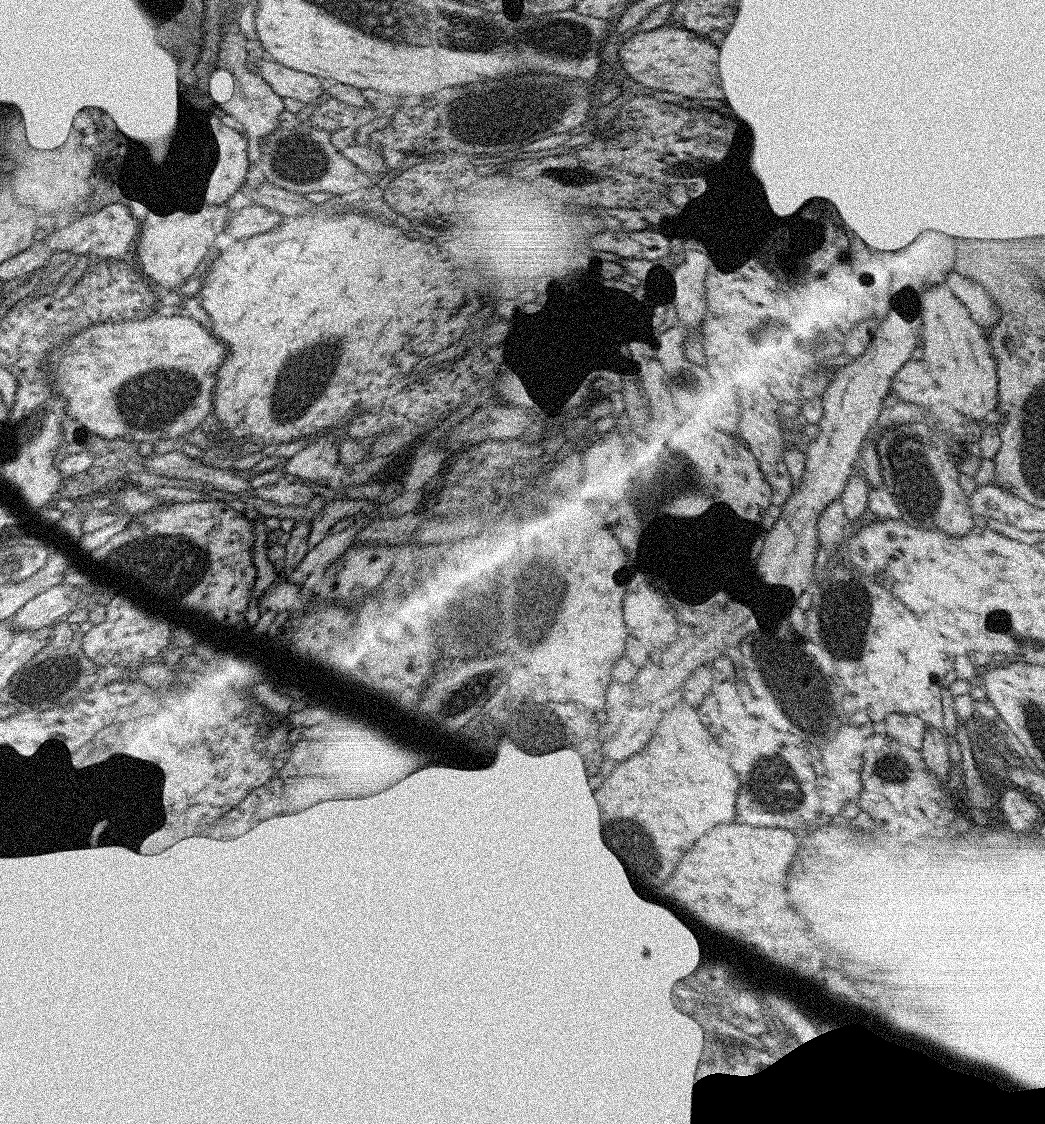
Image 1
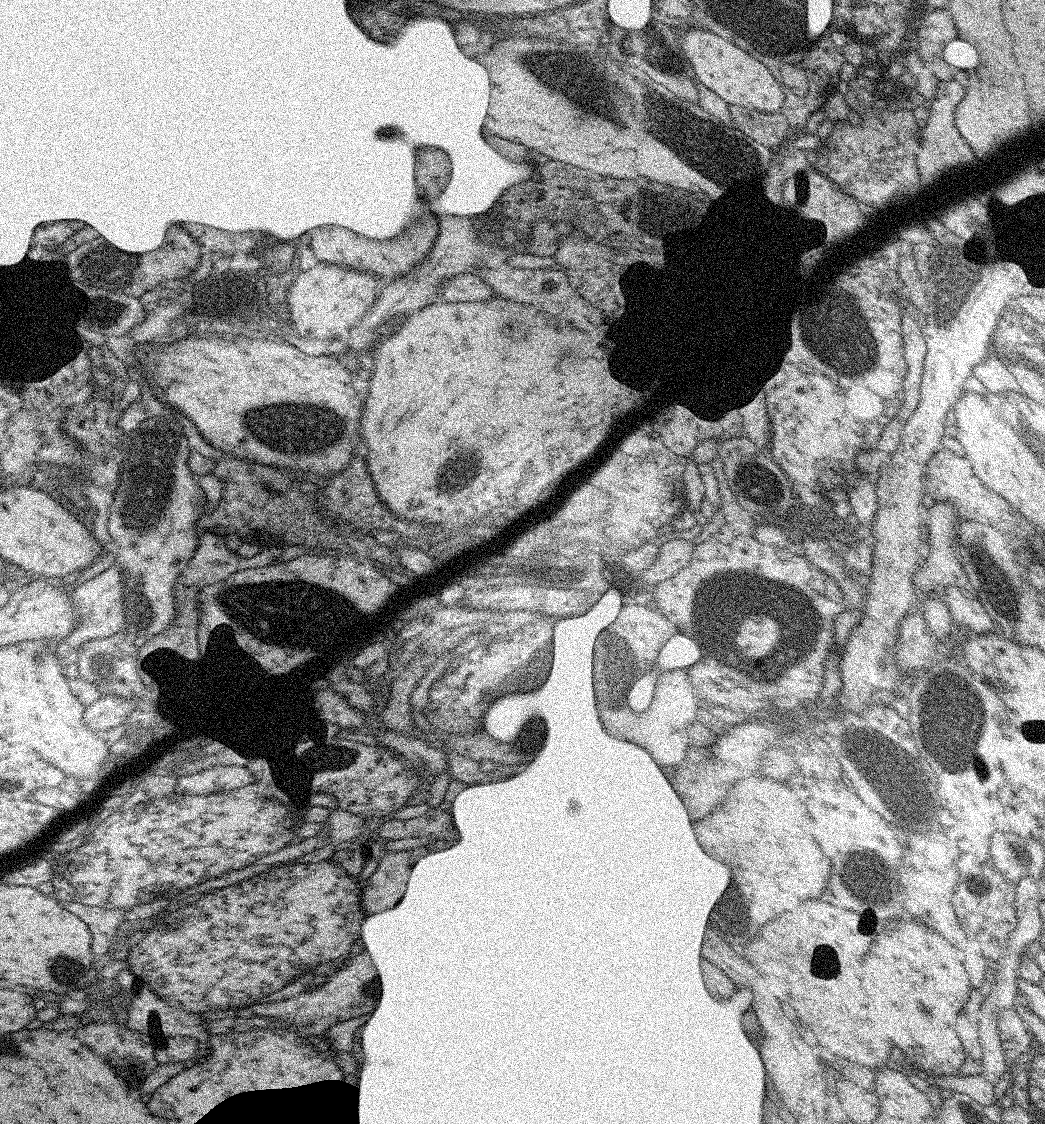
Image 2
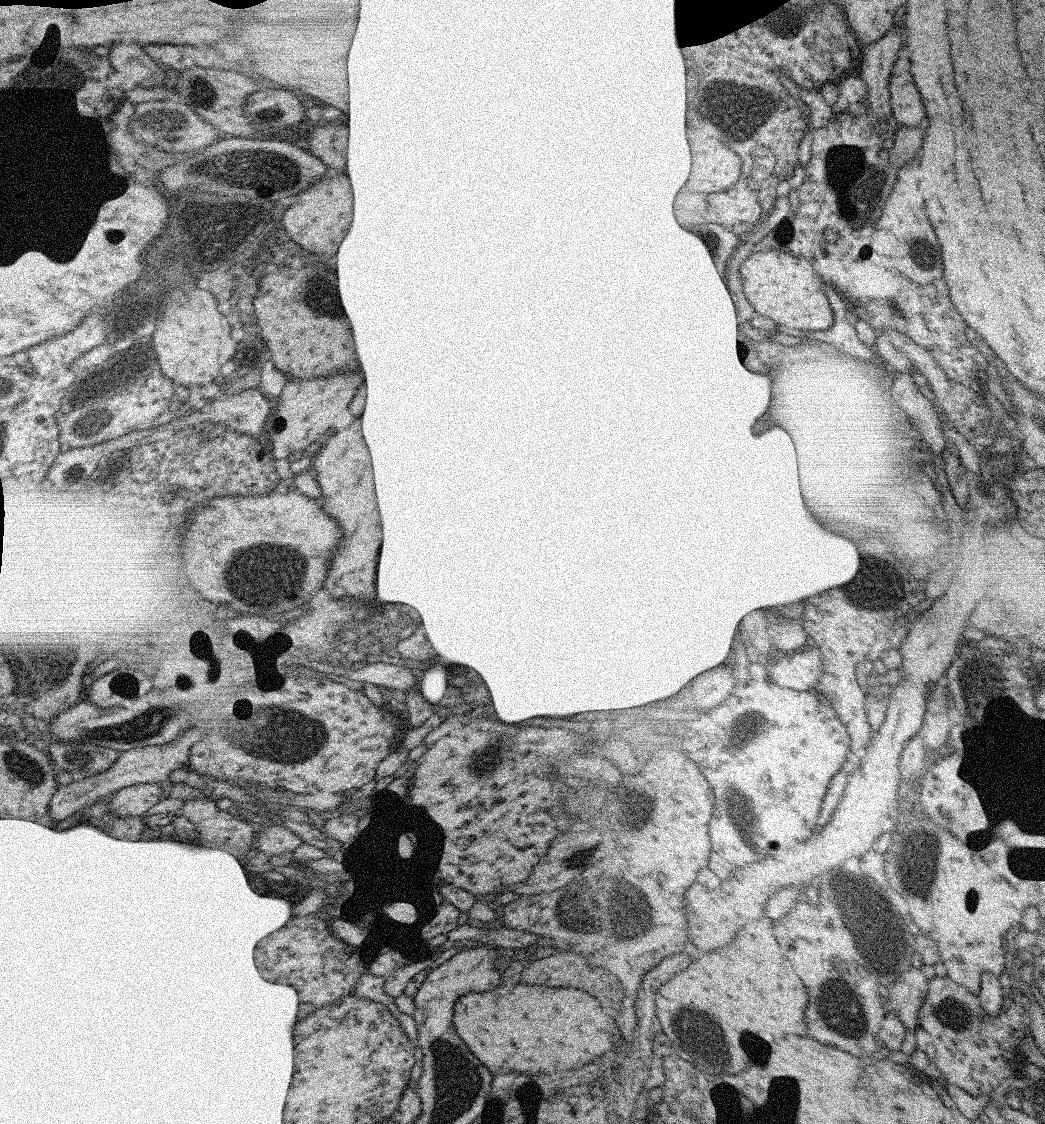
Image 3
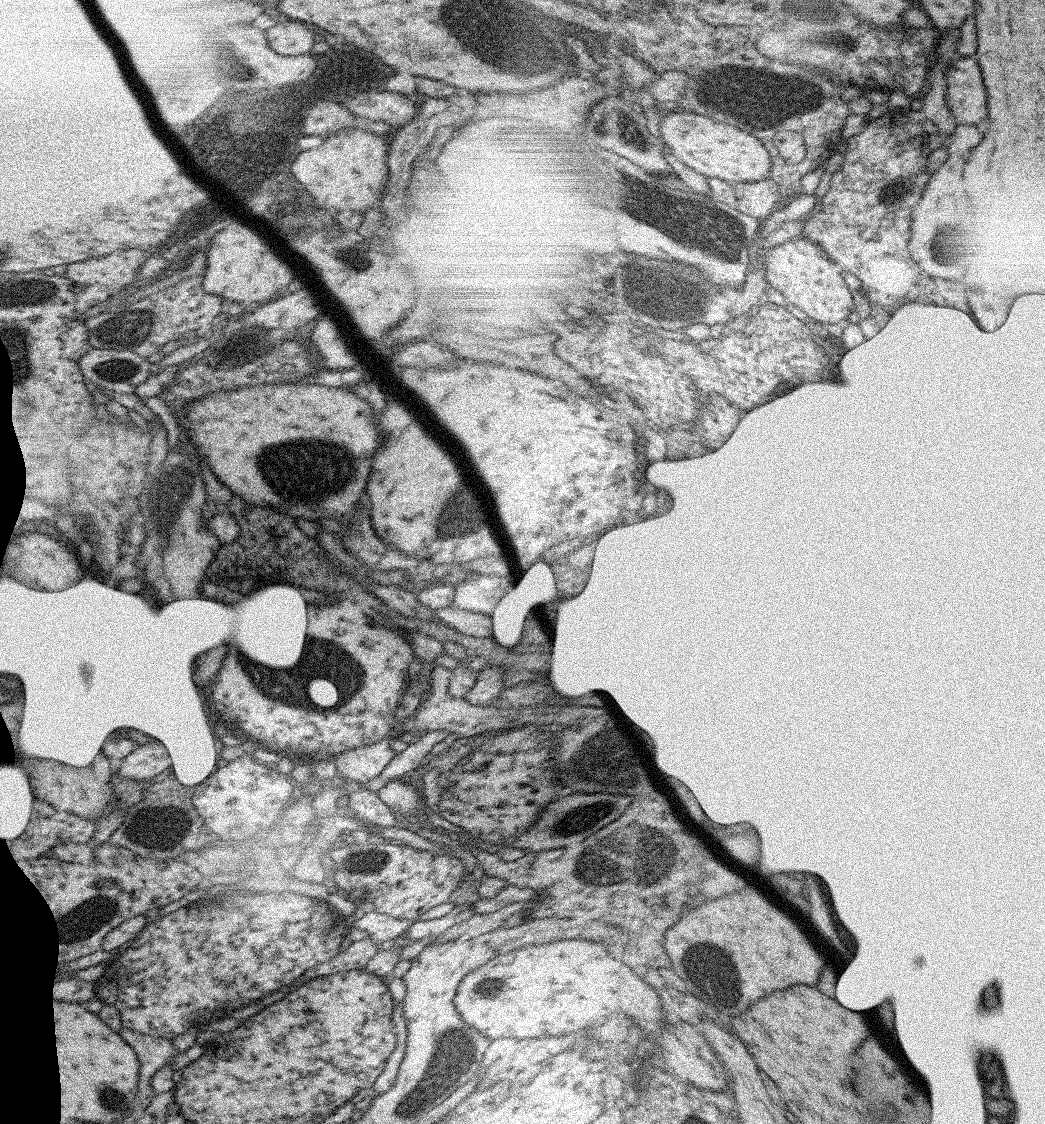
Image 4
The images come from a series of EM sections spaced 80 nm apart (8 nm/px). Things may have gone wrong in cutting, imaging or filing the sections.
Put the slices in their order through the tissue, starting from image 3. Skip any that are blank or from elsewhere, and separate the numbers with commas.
3, 1, 4, 2

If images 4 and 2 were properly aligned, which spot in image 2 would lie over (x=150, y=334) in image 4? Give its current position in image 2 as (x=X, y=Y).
(x=134, y=269)

